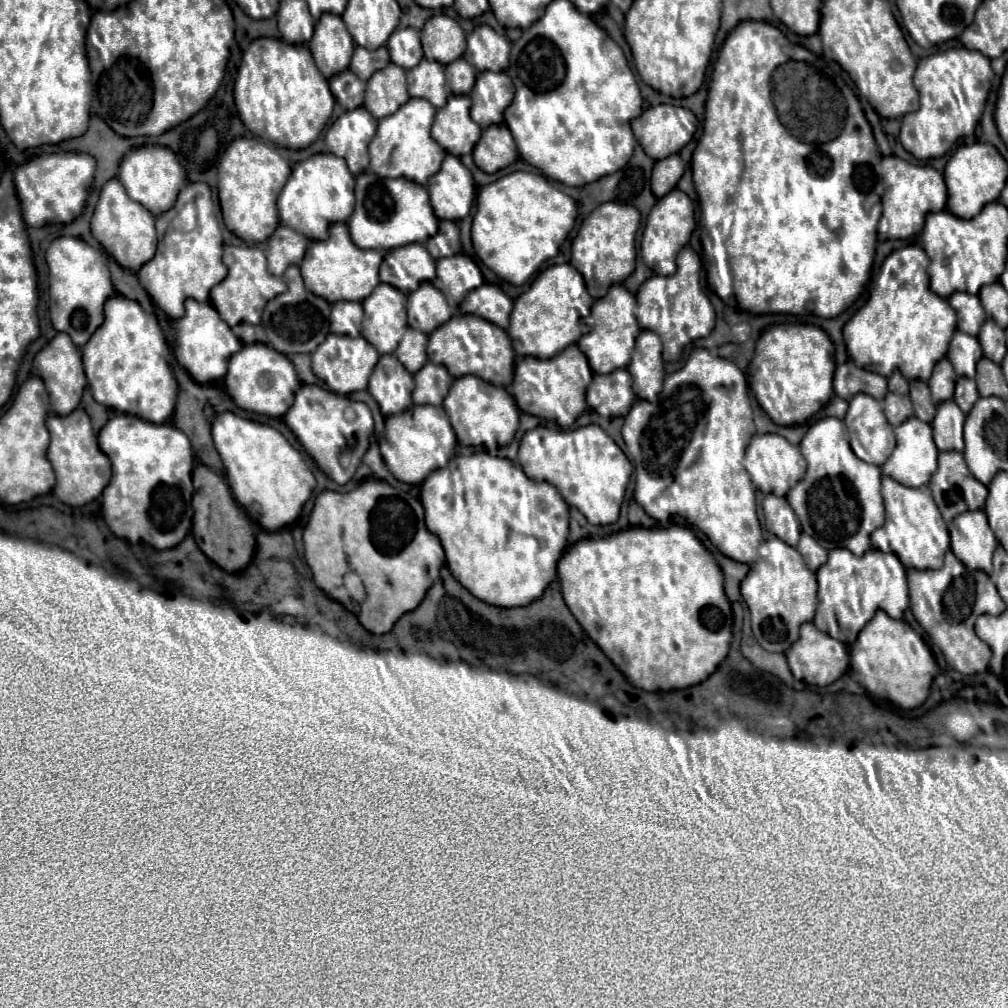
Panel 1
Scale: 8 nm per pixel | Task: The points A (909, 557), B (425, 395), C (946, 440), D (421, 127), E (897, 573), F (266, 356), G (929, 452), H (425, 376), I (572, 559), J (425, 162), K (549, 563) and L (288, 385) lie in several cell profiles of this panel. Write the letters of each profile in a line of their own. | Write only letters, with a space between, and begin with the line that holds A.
A
B H
C
D J
E
F L
G
I
K

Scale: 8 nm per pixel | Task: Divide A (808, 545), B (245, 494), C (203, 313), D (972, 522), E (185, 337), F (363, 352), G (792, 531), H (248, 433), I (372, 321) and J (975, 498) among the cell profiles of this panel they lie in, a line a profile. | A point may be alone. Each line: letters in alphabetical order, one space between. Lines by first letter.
A
B H
C E
D
F
G
I
J

